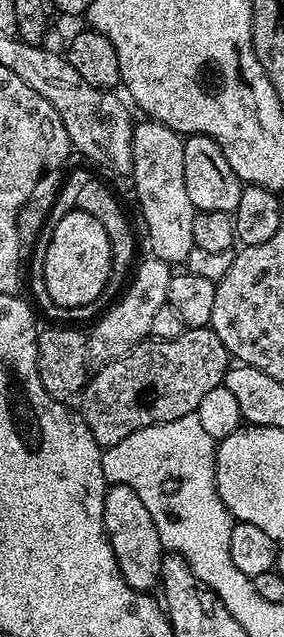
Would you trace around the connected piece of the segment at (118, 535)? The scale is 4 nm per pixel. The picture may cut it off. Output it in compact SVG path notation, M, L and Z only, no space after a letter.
M112 485L105 492L104 531L126 583L141 591L155 590L160 579L162 560L160 532L154 519L150 519L150 511L146 511L146 503L138 499L138 495L129 485Z

